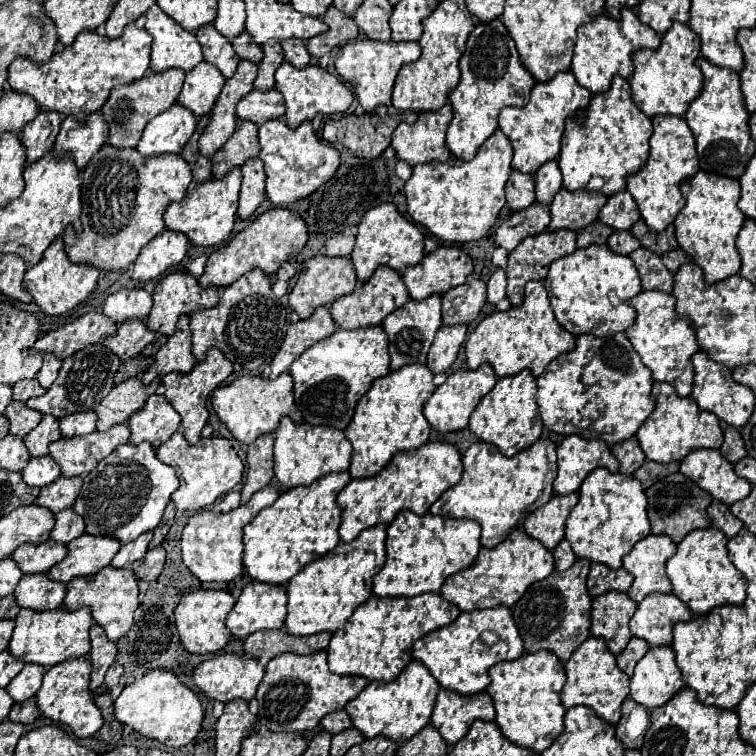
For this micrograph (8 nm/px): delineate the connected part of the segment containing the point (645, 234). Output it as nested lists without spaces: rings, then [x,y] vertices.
[[[638,219],[630,233],[640,241],[642,247],[646,247],[646,249],[650,249],[652,253],[658,253],[658,255],[662,255],[662,253],[666,253],[666,251],[670,251],[678,245],[676,239],[674,239],[674,225],[668,225],[662,233],[652,233],[644,225],[644,221]]]

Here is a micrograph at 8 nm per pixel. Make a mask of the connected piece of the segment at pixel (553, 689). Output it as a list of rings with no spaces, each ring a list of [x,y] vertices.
[[[552,651],[524,653],[516,661],[502,661],[490,667],[488,695],[494,699],[496,723],[502,733],[512,741],[542,753],[564,731],[564,705],[560,701],[560,689],[566,683],[562,661]]]

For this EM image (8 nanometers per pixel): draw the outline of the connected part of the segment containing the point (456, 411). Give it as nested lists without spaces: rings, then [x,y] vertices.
[[[490,363],[480,365],[478,369],[458,369],[448,379],[436,387],[432,397],[424,405],[424,417],[436,431],[458,431],[468,425],[468,417],[478,405],[478,401],[494,387],[496,383],[496,373],[490,367]]]

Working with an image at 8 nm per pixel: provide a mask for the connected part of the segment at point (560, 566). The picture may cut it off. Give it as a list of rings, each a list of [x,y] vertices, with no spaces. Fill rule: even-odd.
[[[562,539],[562,543],[552,553],[554,553],[554,559],[556,559],[556,571],[564,571],[576,561],[576,555],[574,555],[574,551],[572,551],[572,547],[566,539]]]

